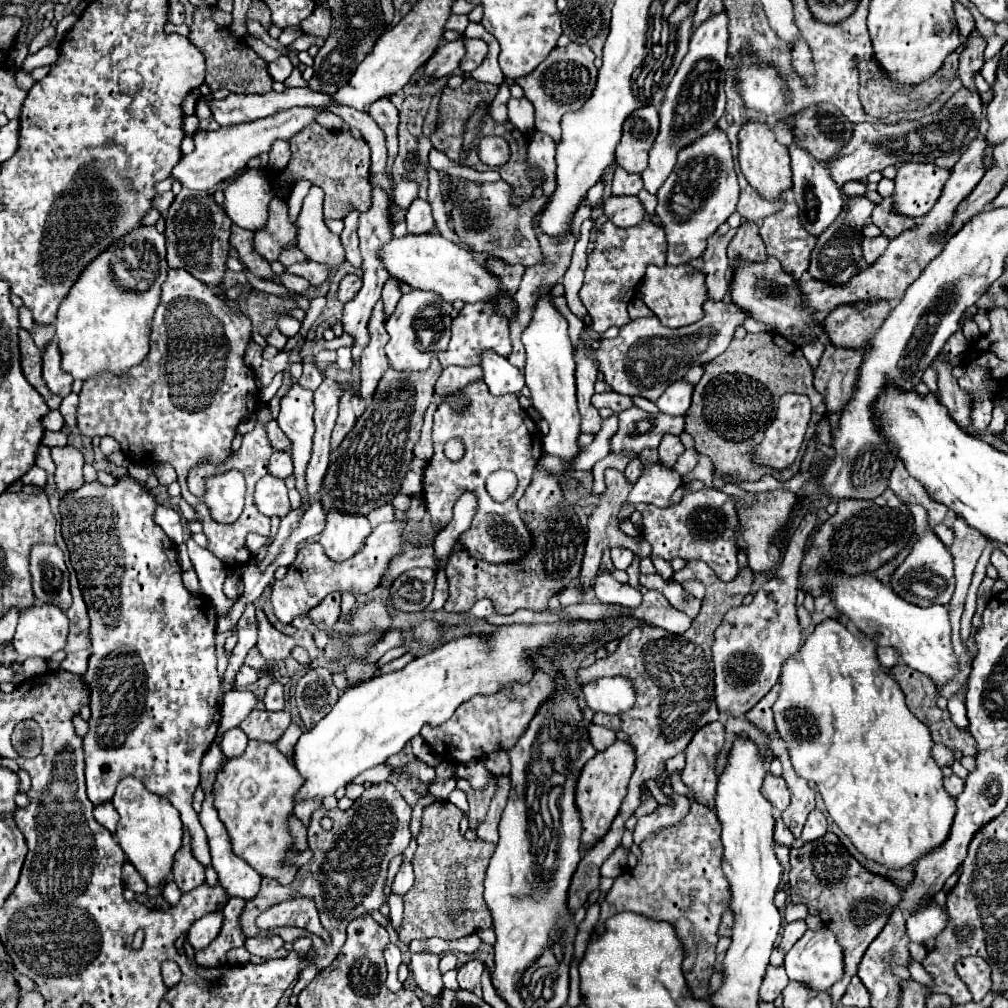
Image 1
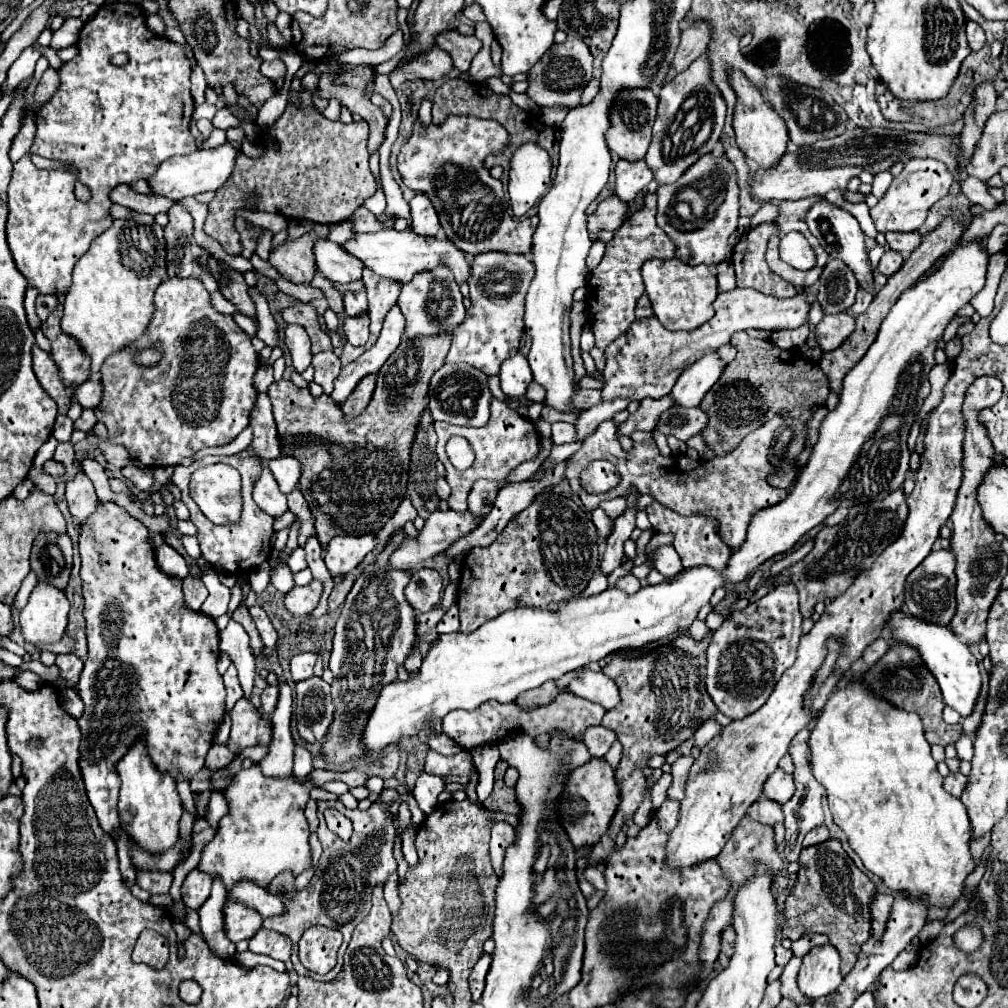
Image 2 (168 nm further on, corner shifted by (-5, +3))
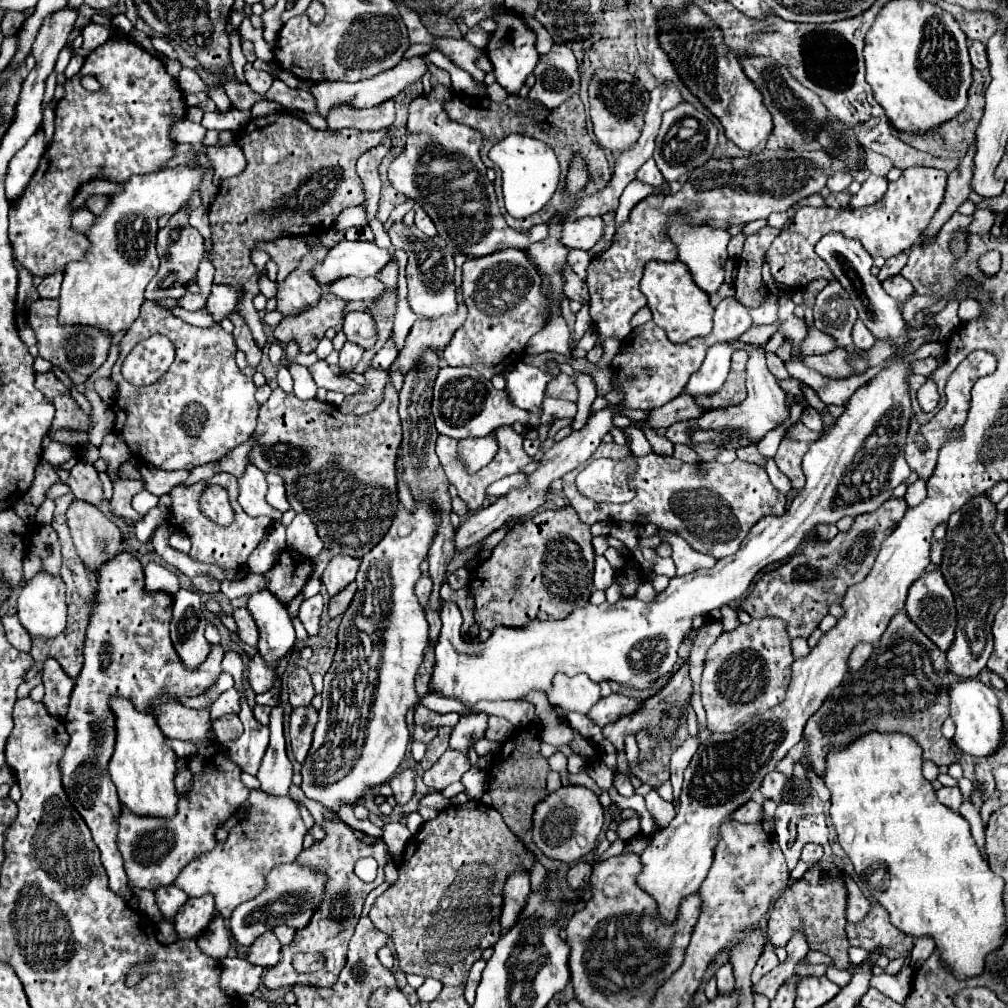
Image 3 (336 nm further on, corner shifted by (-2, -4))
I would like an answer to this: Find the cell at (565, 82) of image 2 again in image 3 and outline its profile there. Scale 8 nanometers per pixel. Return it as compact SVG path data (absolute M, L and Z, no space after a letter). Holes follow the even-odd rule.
M554 45L550 53L540 55L534 69L536 85L528 97L544 103L548 109L560 107L580 91L580 73L574 53L564 45Z

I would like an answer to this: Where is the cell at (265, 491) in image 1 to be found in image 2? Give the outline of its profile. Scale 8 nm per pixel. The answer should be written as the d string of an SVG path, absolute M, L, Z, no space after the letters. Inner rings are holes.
M263 466L261 476L255 480L253 500L263 512L267 512L273 518L283 516L287 512L287 498L279 490L279 486L277 486L271 470L267 470L267 466Z

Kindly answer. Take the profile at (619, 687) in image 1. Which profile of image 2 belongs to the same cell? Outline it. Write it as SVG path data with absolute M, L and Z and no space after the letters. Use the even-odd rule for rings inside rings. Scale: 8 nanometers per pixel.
M585 670L583 674L579 674L569 682L569 692L589 702L597 702L607 710L619 704L619 688L603 672Z

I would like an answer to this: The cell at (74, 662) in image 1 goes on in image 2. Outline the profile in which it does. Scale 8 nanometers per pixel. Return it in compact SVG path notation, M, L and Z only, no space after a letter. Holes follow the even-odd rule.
M61 654L57 656L55 666L59 668L59 690L75 688L79 674L83 670L83 662L75 654Z

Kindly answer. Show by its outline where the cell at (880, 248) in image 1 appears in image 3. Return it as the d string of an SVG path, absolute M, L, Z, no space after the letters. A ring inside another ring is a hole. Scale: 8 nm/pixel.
M894 275L894 277L888 277L886 281L882 281L882 287L884 291L894 297L894 299L900 299L902 303L914 293L914 287L902 277L902 275Z

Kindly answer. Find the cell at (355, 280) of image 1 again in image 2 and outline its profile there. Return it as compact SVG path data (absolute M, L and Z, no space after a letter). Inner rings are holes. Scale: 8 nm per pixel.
M361 290L361 292L347 292L343 296L343 300L345 300L345 314L347 316L359 316L359 314L367 312L365 290Z

